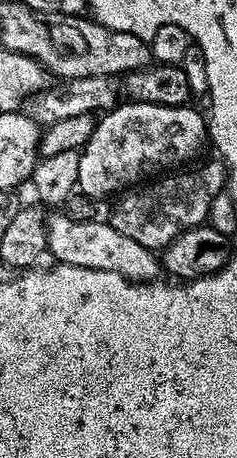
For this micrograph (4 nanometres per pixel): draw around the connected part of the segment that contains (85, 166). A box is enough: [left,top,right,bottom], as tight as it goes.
[77,101,206,201]

